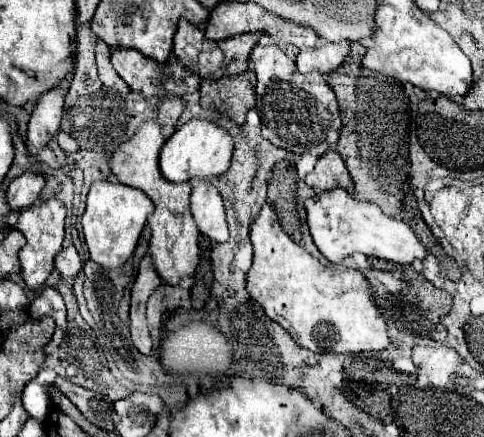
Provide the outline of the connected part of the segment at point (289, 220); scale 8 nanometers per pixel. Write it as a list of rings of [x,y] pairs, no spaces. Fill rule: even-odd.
[[[280,161],[272,169],[272,177],[268,179],[268,199],[272,201],[282,227],[286,233],[300,243],[300,217],[296,203],[296,167],[290,161]]]

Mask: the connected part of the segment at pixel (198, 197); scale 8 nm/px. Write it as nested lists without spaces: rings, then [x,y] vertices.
[[[198,181],[190,195],[190,207],[198,229],[210,239],[224,243],[228,241],[228,223],[222,195],[210,181]]]

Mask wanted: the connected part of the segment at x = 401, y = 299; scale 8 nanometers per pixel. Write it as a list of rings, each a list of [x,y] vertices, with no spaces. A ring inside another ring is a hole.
[[[376,259],[376,265],[372,265],[372,261],[368,261],[368,265],[372,269],[380,269],[380,271],[400,271],[404,275],[406,281],[406,289],[396,293],[396,299],[390,303],[390,307],[386,307],[384,319],[388,325],[388,335],[392,341],[392,349],[404,349],[404,337],[406,335],[418,335],[418,337],[428,337],[436,343],[444,343],[446,339],[446,327],[442,325],[442,317],[448,315],[450,307],[452,307],[452,297],[442,291],[436,289],[430,281],[426,281],[420,273],[416,273],[410,265],[396,265],[396,263],[384,263]]]

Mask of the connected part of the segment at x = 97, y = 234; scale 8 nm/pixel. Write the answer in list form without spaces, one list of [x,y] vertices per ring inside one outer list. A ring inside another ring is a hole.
[[[94,181],[88,191],[86,211],[82,215],[82,227],[84,227],[90,259],[102,267],[110,267],[110,269],[122,267],[132,257],[140,233],[146,225],[146,219],[152,211],[154,211],[154,203],[144,191],[136,187],[126,187],[122,183]]]

